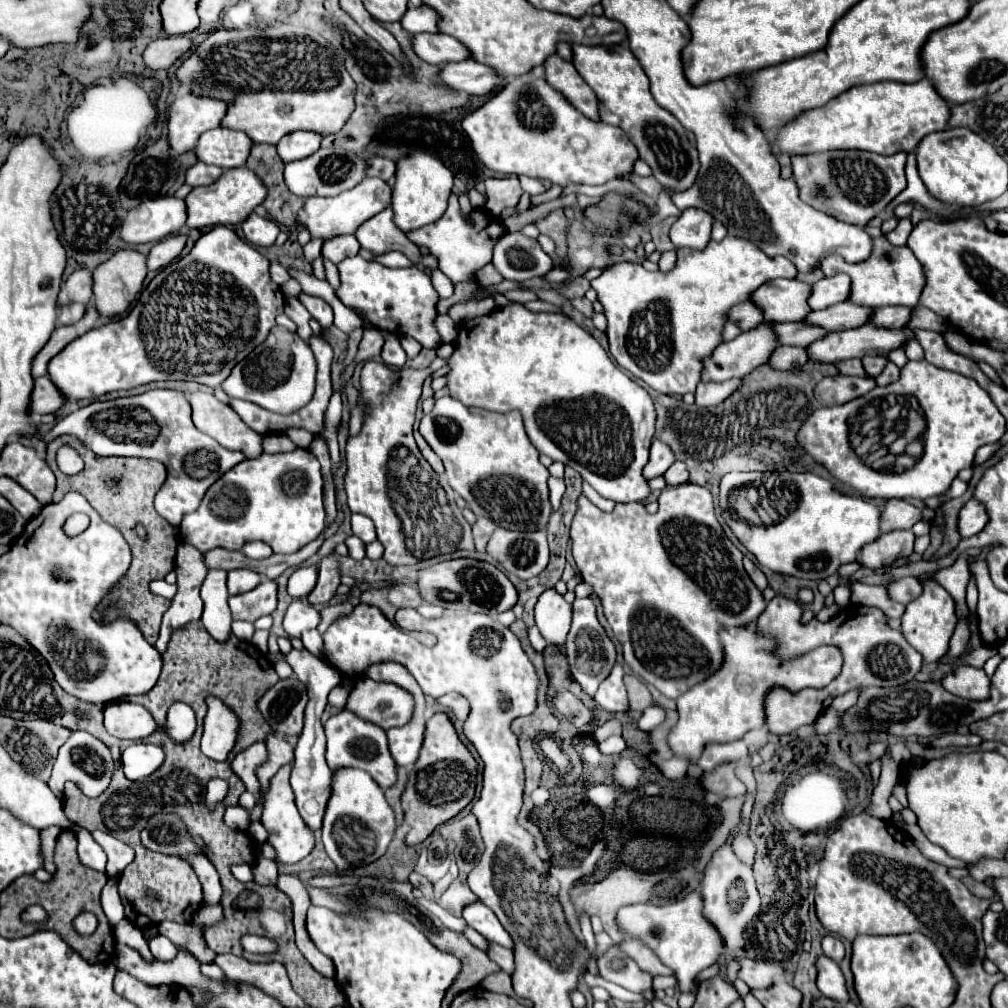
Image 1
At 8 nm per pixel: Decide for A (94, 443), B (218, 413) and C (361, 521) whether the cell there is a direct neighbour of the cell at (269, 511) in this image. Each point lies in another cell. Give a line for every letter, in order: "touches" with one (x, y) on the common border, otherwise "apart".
A: touches (207, 489)
B: touches (255, 457)
C: apart

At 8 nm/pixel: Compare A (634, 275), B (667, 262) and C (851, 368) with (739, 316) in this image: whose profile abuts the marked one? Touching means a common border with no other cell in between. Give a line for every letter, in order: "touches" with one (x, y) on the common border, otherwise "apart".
A: touches (733, 305)
B: apart
C: apart

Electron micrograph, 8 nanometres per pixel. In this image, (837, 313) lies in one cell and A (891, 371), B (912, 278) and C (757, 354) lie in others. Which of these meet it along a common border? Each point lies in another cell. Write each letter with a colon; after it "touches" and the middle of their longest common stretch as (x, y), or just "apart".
A: apart
B: touches (860, 304)
C: apart

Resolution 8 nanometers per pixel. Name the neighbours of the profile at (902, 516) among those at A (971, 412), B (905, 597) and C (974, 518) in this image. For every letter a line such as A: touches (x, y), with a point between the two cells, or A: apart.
A: touches (898, 498)
B: apart
C: apart

